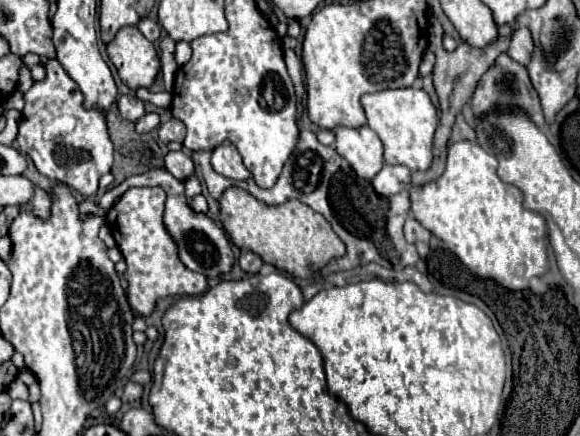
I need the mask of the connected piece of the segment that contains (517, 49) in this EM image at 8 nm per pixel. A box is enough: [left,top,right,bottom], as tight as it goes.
[508,28,534,66]

